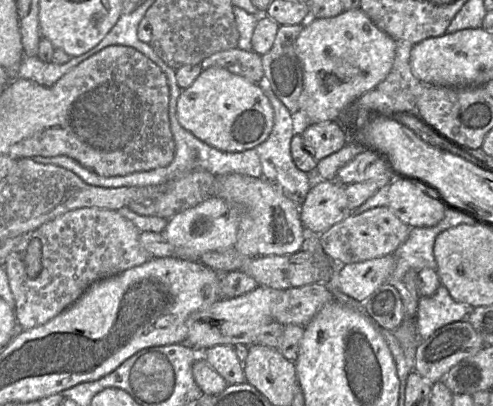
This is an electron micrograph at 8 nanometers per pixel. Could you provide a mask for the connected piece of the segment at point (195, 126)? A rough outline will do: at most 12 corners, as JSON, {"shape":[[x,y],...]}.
{"shape":[[221,67],[177,101],[181,126],[224,152],[256,148],[274,111],[258,83]]}

